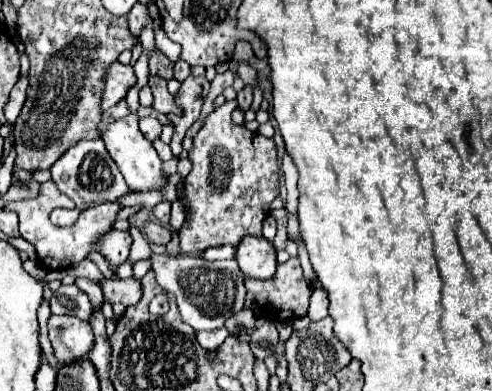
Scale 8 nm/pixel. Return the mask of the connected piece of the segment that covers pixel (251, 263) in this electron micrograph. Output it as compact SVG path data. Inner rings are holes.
M247 235L237 245L235 259L245 277L251 279L271 279L277 267L277 251L265 237Z

